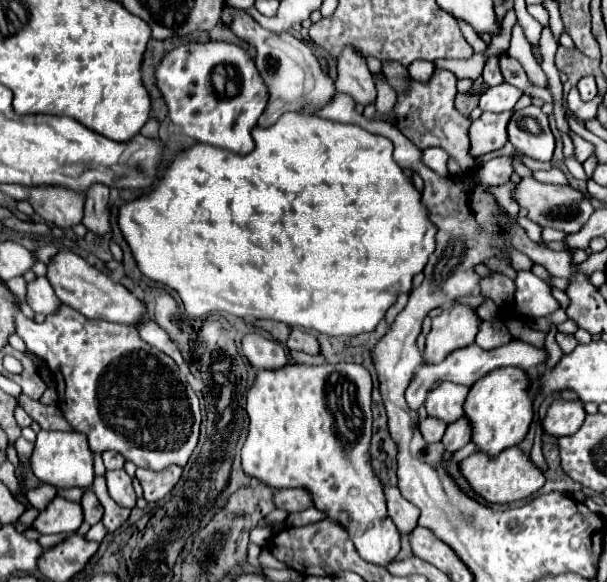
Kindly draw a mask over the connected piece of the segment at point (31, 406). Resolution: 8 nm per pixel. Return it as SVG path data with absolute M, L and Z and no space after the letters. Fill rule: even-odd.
M20 393L20 397L18 397L18 405L22 405L32 415L32 419L40 423L42 429L72 431L72 427L68 425L68 421L64 419L64 415L60 413L60 409L56 405L42 405L34 399L28 399L24 393Z

